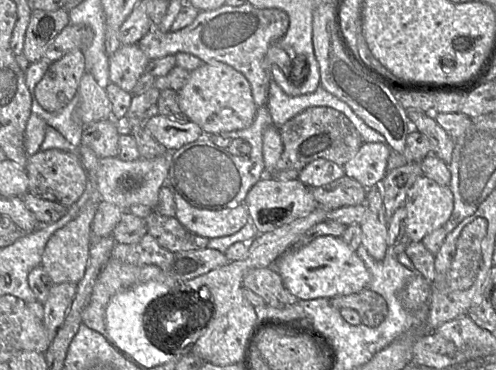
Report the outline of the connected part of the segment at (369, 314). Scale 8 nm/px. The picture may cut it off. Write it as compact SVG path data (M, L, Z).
M368 288L358 293L336 296L329 300L331 305L339 310L350 308L357 311L361 323L370 328L379 326L387 315L385 299Z

